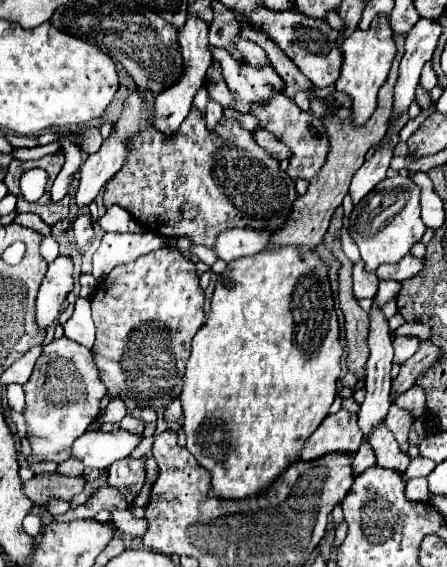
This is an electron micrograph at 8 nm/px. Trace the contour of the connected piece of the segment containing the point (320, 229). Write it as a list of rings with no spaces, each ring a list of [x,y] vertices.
[[[394,34],[395,44],[397,44],[397,56],[393,60],[393,66],[391,66],[391,72],[387,76],[387,82],[379,88],[379,94],[377,94],[377,108],[375,112],[371,114],[371,120],[367,120],[365,126],[355,126],[351,124],[351,100],[347,100],[347,96],[343,92],[335,92],[331,94],[329,98],[325,100],[331,100],[331,102],[339,102],[343,108],[335,112],[335,116],[331,118],[325,118],[323,124],[327,128],[327,136],[329,136],[329,142],[331,142],[331,148],[329,148],[329,154],[327,154],[327,160],[323,164],[323,168],[317,172],[317,176],[311,178],[311,184],[309,184],[309,190],[299,196],[293,204],[293,212],[285,224],[285,228],[281,232],[277,232],[273,236],[273,246],[287,246],[287,244],[301,244],[301,246],[309,246],[309,248],[315,248],[317,244],[323,242],[323,236],[327,234],[327,228],[329,228],[329,220],[335,212],[335,208],[343,202],[347,190],[349,190],[349,182],[351,182],[351,176],[355,174],[355,170],[365,162],[365,154],[369,148],[373,148],[375,144],[379,144],[385,134],[387,134],[387,124],[389,124],[389,118],[391,118],[391,112],[393,112],[393,86],[397,82],[397,70],[399,70],[399,60],[403,58],[405,52],[405,34]]]

